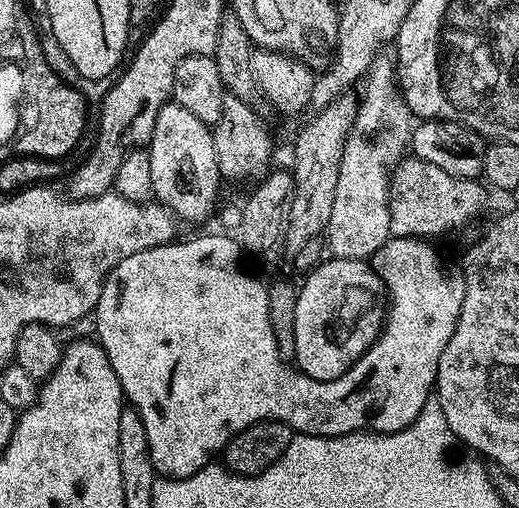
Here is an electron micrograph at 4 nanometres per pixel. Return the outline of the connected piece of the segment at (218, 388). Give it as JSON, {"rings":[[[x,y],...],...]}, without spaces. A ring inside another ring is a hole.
{"rings":[[[199,235],[196,239],[187,239],[184,243],[172,241],[145,249],[141,253],[133,253],[133,257],[125,257],[121,265],[107,276],[103,283],[103,292],[99,303],[95,306],[97,342],[106,351],[109,365],[113,365],[113,373],[117,373],[117,381],[121,385],[126,402],[134,407],[145,425],[145,437],[149,441],[149,453],[153,457],[153,465],[160,476],[169,479],[187,479],[207,466],[222,452],[236,431],[245,429],[254,423],[266,419],[276,419],[300,435],[320,435],[321,437],[341,437],[352,435],[355,431],[374,431],[380,435],[388,435],[394,431],[405,429],[421,413],[421,409],[432,398],[435,391],[435,378],[441,361],[441,353],[445,353],[445,345],[449,345],[449,337],[453,337],[453,329],[457,329],[457,317],[461,313],[461,301],[465,301],[465,281],[463,272],[455,267],[434,247],[434,242],[422,239],[388,239],[373,257],[373,270],[383,283],[385,292],[385,318],[383,329],[378,339],[367,348],[354,365],[341,377],[333,381],[321,381],[308,375],[297,373],[296,368],[277,349],[277,337],[273,337],[273,325],[269,325],[269,301],[267,287],[259,284],[249,272],[243,271],[239,264],[241,247],[234,238],[227,235]]]}

